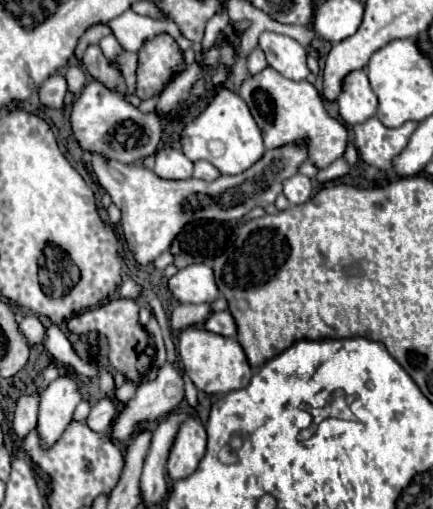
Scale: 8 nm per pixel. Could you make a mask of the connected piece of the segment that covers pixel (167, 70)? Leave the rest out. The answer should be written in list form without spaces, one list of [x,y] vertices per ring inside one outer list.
[[[156,34],[148,38],[138,50],[136,66],[136,96],[148,100],[166,90],[166,86],[186,70],[184,54],[170,34]]]

